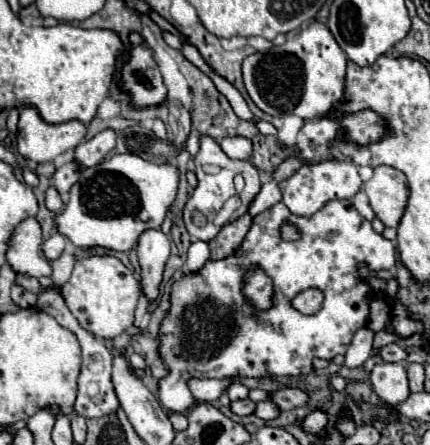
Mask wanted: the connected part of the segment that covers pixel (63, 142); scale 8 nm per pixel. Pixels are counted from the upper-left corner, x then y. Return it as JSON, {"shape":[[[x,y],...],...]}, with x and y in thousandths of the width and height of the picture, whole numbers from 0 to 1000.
{"shape":[[[60,236],[47,245],[42,272],[42,339],[56,357],[74,357],[84,366],[126,362],[135,348],[172,335],[200,303],[200,281],[191,272],[153,272],[153,276],[107,276],[84,240]]]}

